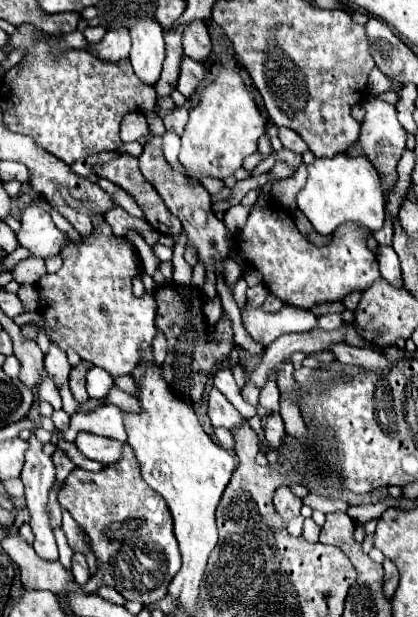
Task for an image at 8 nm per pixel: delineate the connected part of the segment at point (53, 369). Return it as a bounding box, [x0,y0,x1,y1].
[44,344,70,390]

